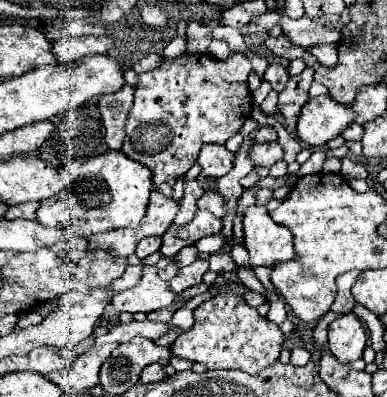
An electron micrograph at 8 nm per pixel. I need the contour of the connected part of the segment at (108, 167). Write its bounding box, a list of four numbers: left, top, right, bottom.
[38,152,152,238]

